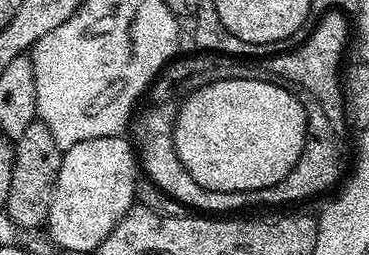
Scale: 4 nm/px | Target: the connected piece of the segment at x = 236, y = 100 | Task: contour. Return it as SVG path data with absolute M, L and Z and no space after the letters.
M267 77L219 78L186 96L178 108L175 152L181 165L197 186L210 191L241 193L277 185L297 165L307 144L304 100L290 86Z

